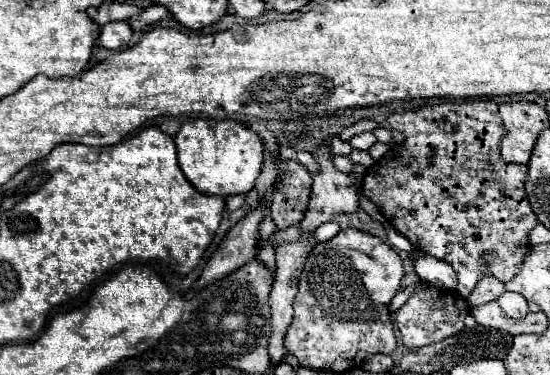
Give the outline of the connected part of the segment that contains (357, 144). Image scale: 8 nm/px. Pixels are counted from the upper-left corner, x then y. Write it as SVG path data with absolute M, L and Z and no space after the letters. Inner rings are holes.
M363 132L363 134L353 136L353 138L349 140L349 144L351 144L353 148L361 148L361 150L369 150L371 144L375 144L375 142L377 142L377 138L373 136L373 132Z

